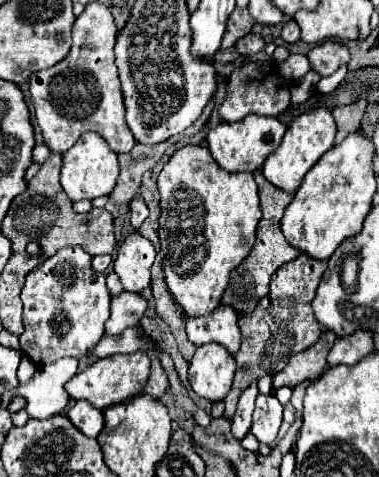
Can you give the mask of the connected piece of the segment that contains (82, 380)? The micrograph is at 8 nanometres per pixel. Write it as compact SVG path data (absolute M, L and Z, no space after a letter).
M133 352L133 354L117 354L109 358L101 358L83 372L75 374L67 384L65 390L73 400L87 400L95 408L105 410L109 406L121 404L135 394L143 394L143 388L149 380L149 370L151 370L151 358L145 352Z

